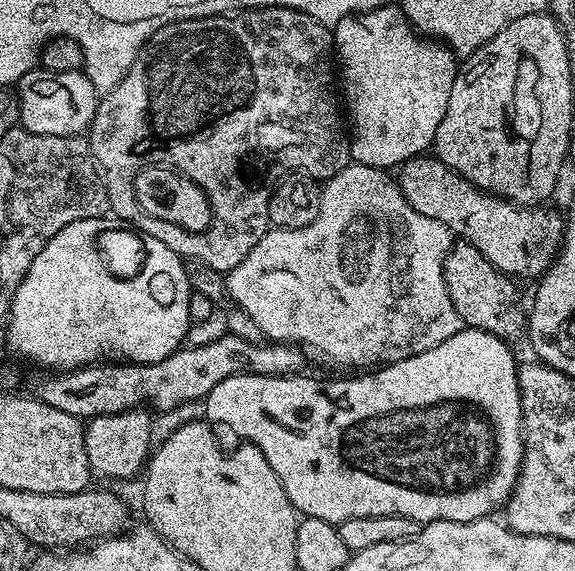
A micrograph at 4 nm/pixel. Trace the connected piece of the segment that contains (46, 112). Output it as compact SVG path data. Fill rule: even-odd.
M35 69L16 84L18 117L25 130L37 135L78 135L85 132L94 119L100 102L99 92L82 71L52 73Z

